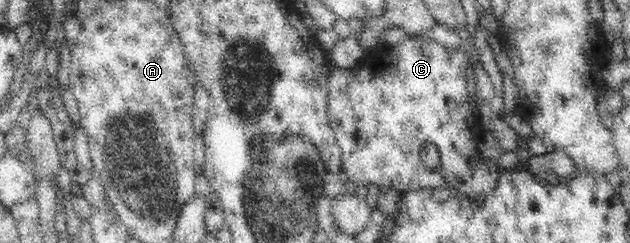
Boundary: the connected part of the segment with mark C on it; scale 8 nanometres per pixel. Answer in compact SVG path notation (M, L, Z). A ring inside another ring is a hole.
M407 36L403 41L391 47L391 53L389 53L389 69L361 69L355 68L355 70L332 68L331 76L328 79L328 103L329 103L329 122L331 122L331 128L335 130L335 136L337 137L337 144L341 148L343 153L343 172L347 174L349 180L355 184L355 186L369 186L375 184L381 191L395 190L400 194L407 193L409 190L425 190L430 188L453 186L457 187L457 190L461 190L461 194L465 195L483 195L493 187L497 182L498 175L502 171L501 167L498 167L493 159L484 159L481 157L481 153L478 149L478 144L482 137L479 136L481 129L479 129L479 123L477 123L477 117L475 117L475 109L473 109L472 100L474 93L472 92L472 85L468 76L467 59L463 52L459 50L451 50L446 48L441 42L420 36ZM428 144L435 144L439 150L441 150L441 158L443 163L436 169L437 171L430 171L429 168L425 168L421 162L421 149L422 146Z

